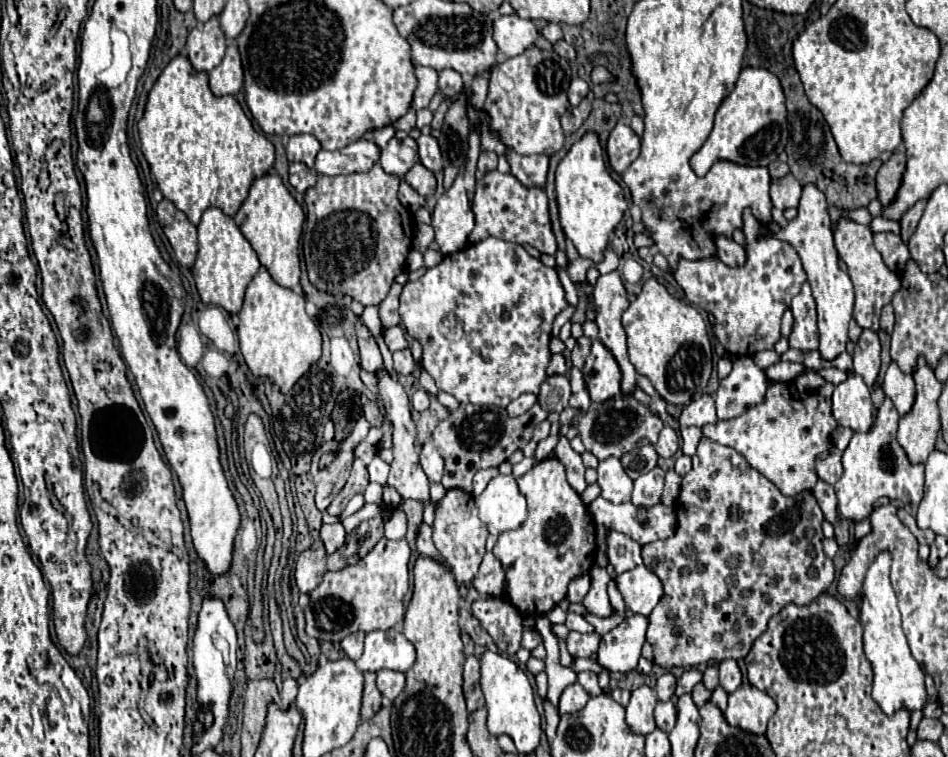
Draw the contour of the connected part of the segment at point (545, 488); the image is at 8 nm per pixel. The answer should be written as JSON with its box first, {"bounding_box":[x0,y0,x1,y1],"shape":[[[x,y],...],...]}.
{"bounding_box":[493,459,597,617],"shape":[[[543,459],[519,481],[519,491],[527,499],[529,517],[513,531],[499,535],[493,553],[505,569],[507,601],[523,617],[547,615],[567,595],[571,579],[589,573],[597,557],[595,521],[579,493],[567,483],[565,467],[559,459]]]}

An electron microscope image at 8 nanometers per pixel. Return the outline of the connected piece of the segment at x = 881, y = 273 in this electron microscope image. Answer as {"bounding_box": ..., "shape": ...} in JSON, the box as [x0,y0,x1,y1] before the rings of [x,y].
{"bounding_box":[835,219,901,331],"shape":[[[841,219],[837,223],[837,231],[835,231],[835,247],[837,247],[839,257],[845,261],[847,275],[855,287],[853,319],[857,321],[859,327],[879,331],[879,313],[881,313],[883,305],[891,303],[893,295],[901,289],[899,277],[885,267],[879,251],[873,247],[873,233],[869,231],[867,225],[857,225],[849,219]]]}

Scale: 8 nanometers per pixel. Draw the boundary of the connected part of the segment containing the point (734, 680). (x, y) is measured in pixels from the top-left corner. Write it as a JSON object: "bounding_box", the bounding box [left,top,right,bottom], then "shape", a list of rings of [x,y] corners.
{"bounding_box":[719,659,741,693],"shape":[[[725,659],[725,661],[719,663],[719,681],[721,681],[721,687],[727,693],[733,693],[735,689],[739,689],[739,685],[741,685],[741,671],[737,667],[737,661]]]}

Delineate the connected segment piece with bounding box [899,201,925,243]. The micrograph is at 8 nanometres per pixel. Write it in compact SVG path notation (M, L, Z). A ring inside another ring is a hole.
M917 201L903 217L901 217L901 241L903 243L907 243L909 239L911 239L911 235L913 235L913 231L915 231L915 227L917 227L917 223L919 223L919 219L921 219L921 215L923 215L923 209L925 209L925 201Z

